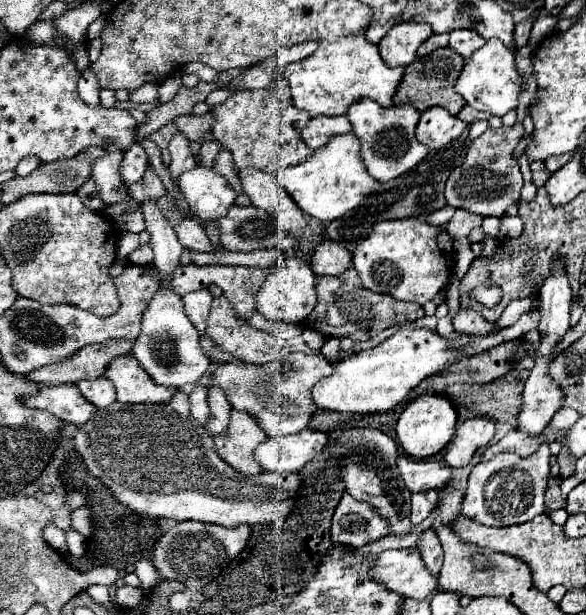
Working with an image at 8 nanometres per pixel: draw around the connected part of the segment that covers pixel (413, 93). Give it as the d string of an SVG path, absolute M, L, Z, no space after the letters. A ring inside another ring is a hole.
M449 47L437 49L427 57L415 59L413 63L409 63L405 67L405 77L401 79L401 85L397 87L397 93L393 95L393 103L395 105L411 103L419 111L425 111L429 107L439 105L439 107L445 107L451 115L457 115L459 109L465 105L463 97L457 95L455 89L453 89L455 79L461 71L461 65L463 65L463 57L459 53L455 53L453 49L449 49Z

